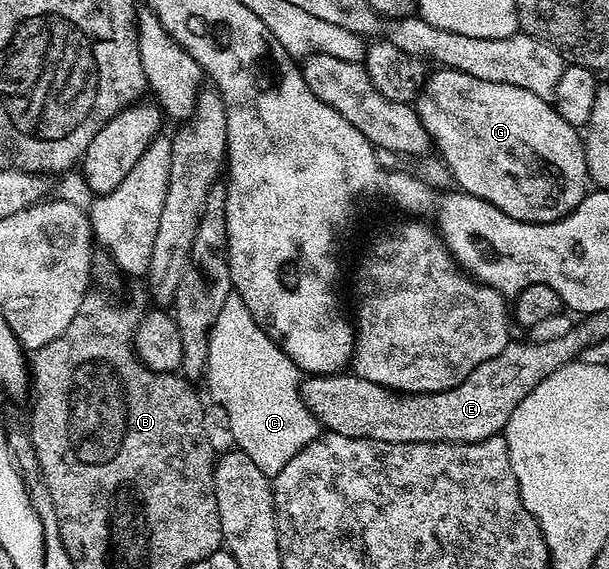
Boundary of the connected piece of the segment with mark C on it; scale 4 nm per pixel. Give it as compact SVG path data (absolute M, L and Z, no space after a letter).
M238 294L225 298L209 338L205 385L227 415L234 447L249 454L268 478L274 478L293 454L321 435L319 419L307 409L299 392L300 383L299 367L265 334L253 314L249 314L249 306Z

